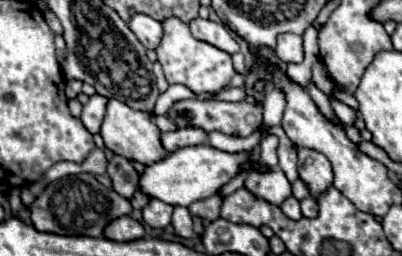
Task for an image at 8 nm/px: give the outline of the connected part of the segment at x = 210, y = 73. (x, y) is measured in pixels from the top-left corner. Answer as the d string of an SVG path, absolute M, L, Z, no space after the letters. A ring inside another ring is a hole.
M170 17L170 19L162 21L162 27L164 27L164 37L162 37L162 43L156 49L156 53L158 53L158 61L164 69L164 75L166 75L168 83L186 85L194 93L222 91L224 87L230 85L230 79L234 77L236 71L232 67L232 59L230 59L228 53L216 49L210 43L194 39L188 25L182 23L176 17Z

